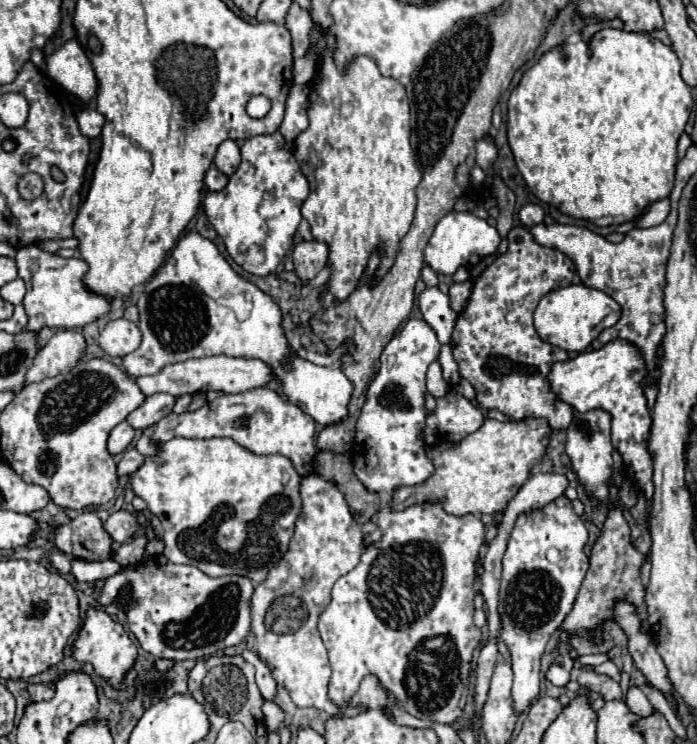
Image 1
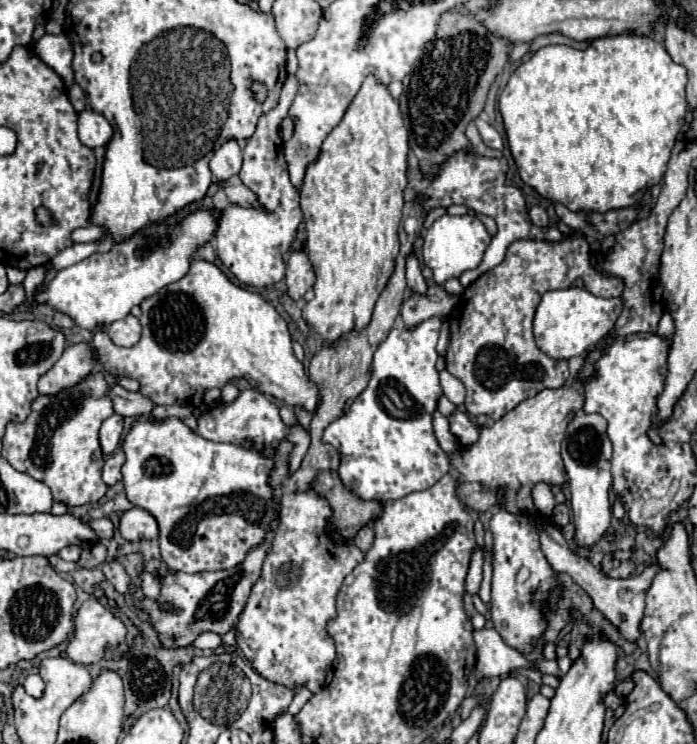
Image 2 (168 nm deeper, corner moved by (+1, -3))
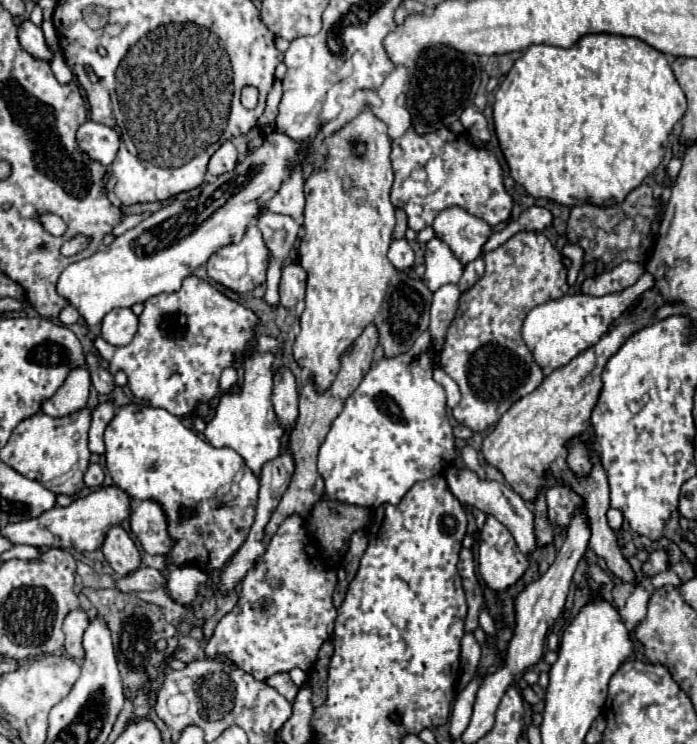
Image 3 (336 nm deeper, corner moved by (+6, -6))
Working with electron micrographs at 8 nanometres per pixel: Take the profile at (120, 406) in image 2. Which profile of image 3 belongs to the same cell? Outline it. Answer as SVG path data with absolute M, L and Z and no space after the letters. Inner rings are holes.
M95 352L87 354L87 366L85 366L91 374L91 382L95 386L95 390L99 394L109 394L113 390L113 376L109 374L109 370L101 364L101 358Z

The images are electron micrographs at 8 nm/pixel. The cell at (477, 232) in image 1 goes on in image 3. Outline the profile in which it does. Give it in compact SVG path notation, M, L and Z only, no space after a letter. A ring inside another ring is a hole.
M433 238L425 246L425 284L429 290L439 290L443 284L457 284L463 274L463 264L451 254L447 244L439 238Z

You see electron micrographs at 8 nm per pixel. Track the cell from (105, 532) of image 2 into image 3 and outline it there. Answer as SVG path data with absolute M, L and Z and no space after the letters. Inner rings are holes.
M115 526L109 530L105 544L103 544L103 554L107 556L109 566L119 576L127 576L129 572L141 566L141 556L139 556L135 542L121 526Z

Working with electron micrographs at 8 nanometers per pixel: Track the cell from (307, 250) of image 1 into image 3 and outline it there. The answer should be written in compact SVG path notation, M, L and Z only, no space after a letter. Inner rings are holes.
M297 262L285 266L281 274L281 284L279 284L281 306L295 308L295 304L305 298L305 282L307 282L307 274Z

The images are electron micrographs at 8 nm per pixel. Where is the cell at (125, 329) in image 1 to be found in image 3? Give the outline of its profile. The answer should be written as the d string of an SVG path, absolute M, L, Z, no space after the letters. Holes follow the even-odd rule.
M131 308L111 310L101 322L101 338L105 338L113 346L125 346L137 332L137 320L139 318L135 312L131 312Z

